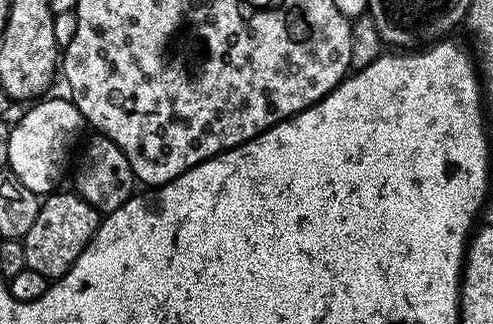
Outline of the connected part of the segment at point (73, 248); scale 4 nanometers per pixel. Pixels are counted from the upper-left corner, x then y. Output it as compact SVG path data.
M52 192L39 203L37 220L33 220L33 228L29 228L27 235L21 239L25 248L25 260L27 269L33 272L41 272L49 280L65 276L69 268L85 252L95 233L99 230L101 215L93 209L79 194L68 192L59 194Z

